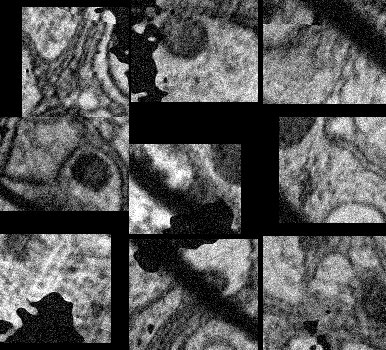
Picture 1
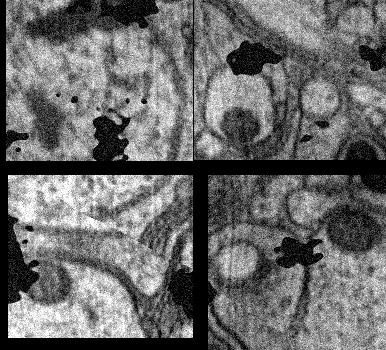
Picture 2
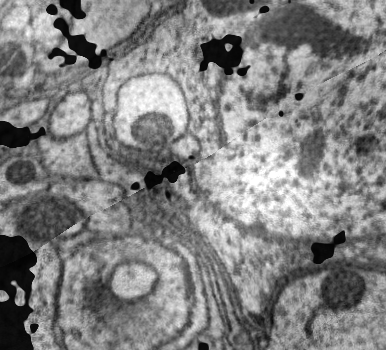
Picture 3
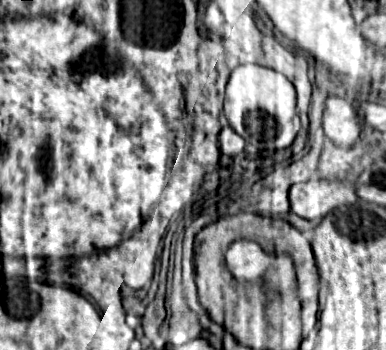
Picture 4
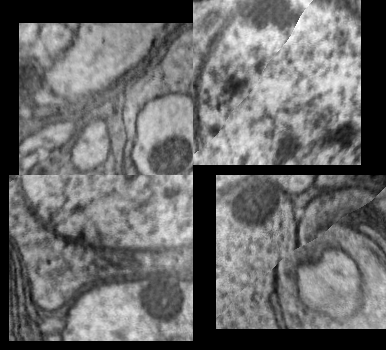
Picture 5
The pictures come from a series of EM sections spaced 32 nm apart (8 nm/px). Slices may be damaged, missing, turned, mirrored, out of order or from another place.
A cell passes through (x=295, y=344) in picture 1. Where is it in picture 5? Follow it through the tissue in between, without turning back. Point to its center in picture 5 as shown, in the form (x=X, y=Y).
(x=90, y=152)

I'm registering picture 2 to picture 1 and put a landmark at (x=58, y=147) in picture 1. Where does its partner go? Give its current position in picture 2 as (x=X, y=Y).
(x=333, y=139)

